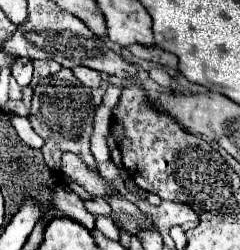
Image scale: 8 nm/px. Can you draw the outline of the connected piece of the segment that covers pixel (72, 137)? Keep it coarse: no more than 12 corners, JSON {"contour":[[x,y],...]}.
{"contour":[[68,68],[34,88],[28,120],[56,170],[74,152],[92,170],[92,90]]}

